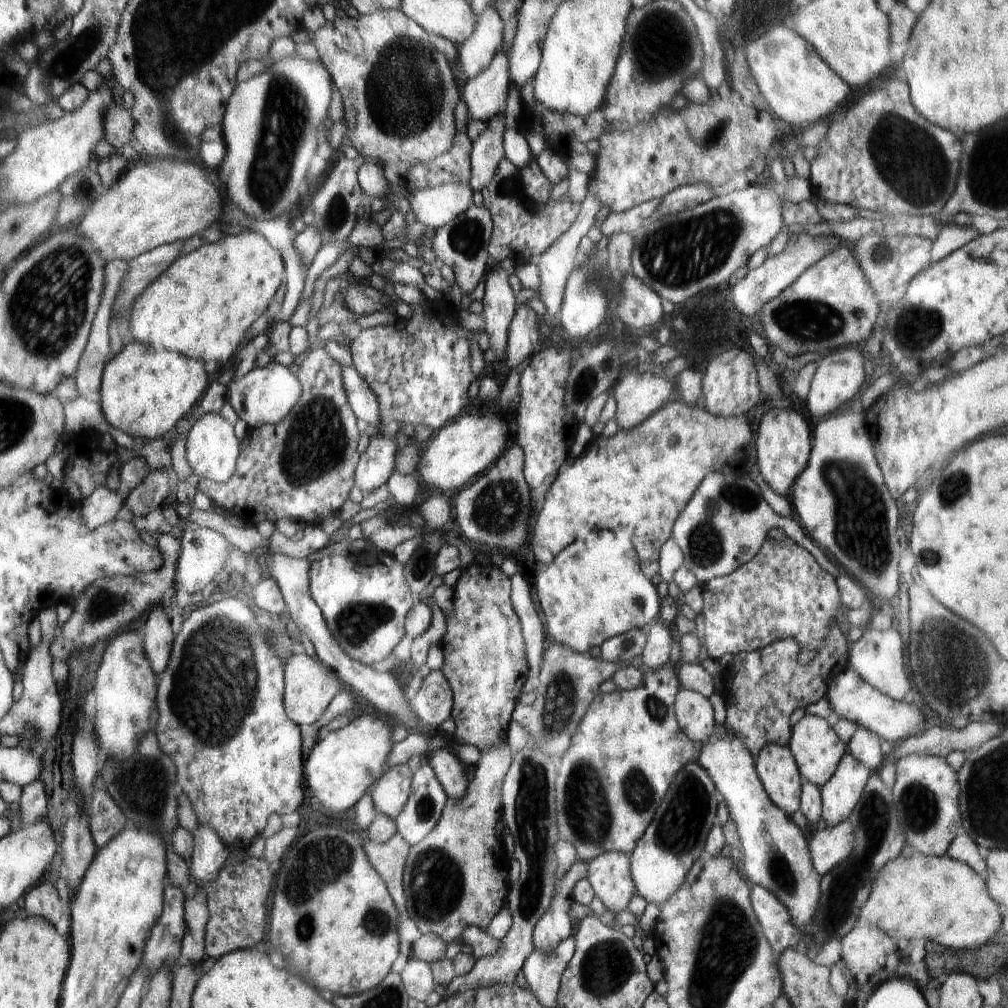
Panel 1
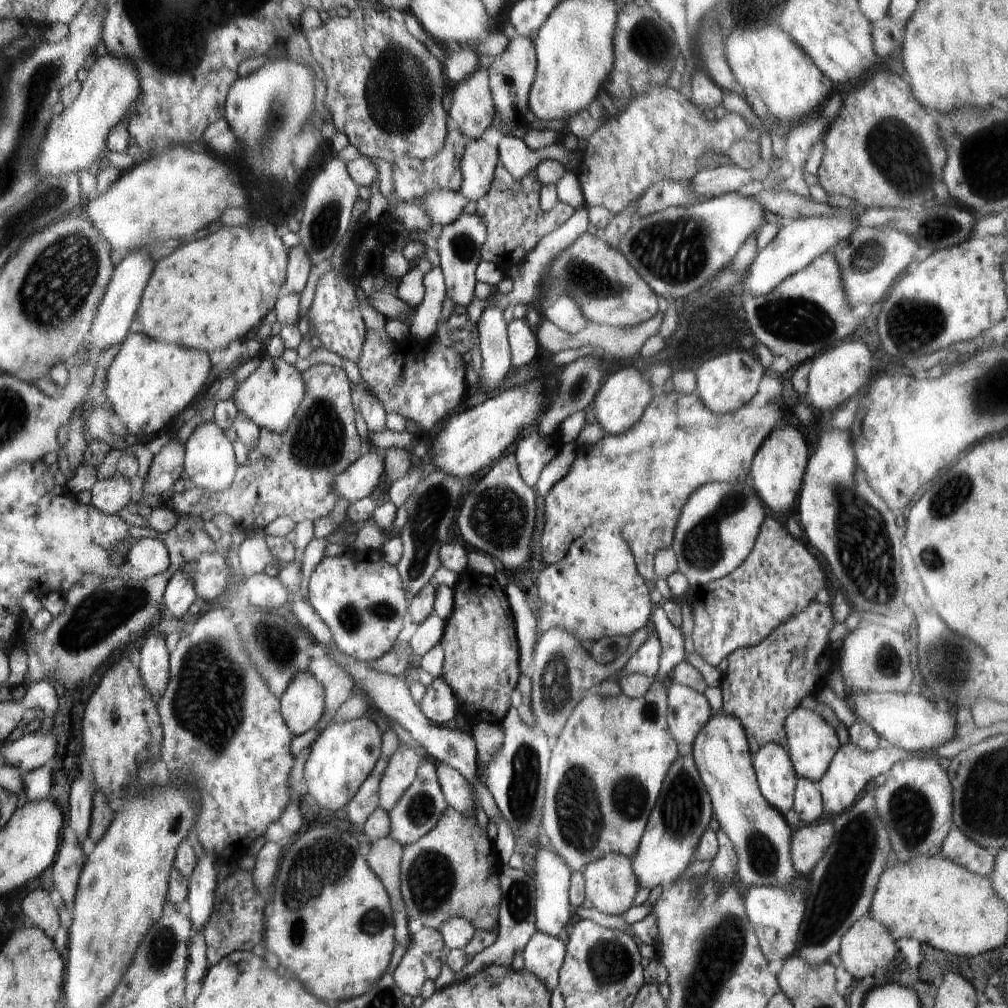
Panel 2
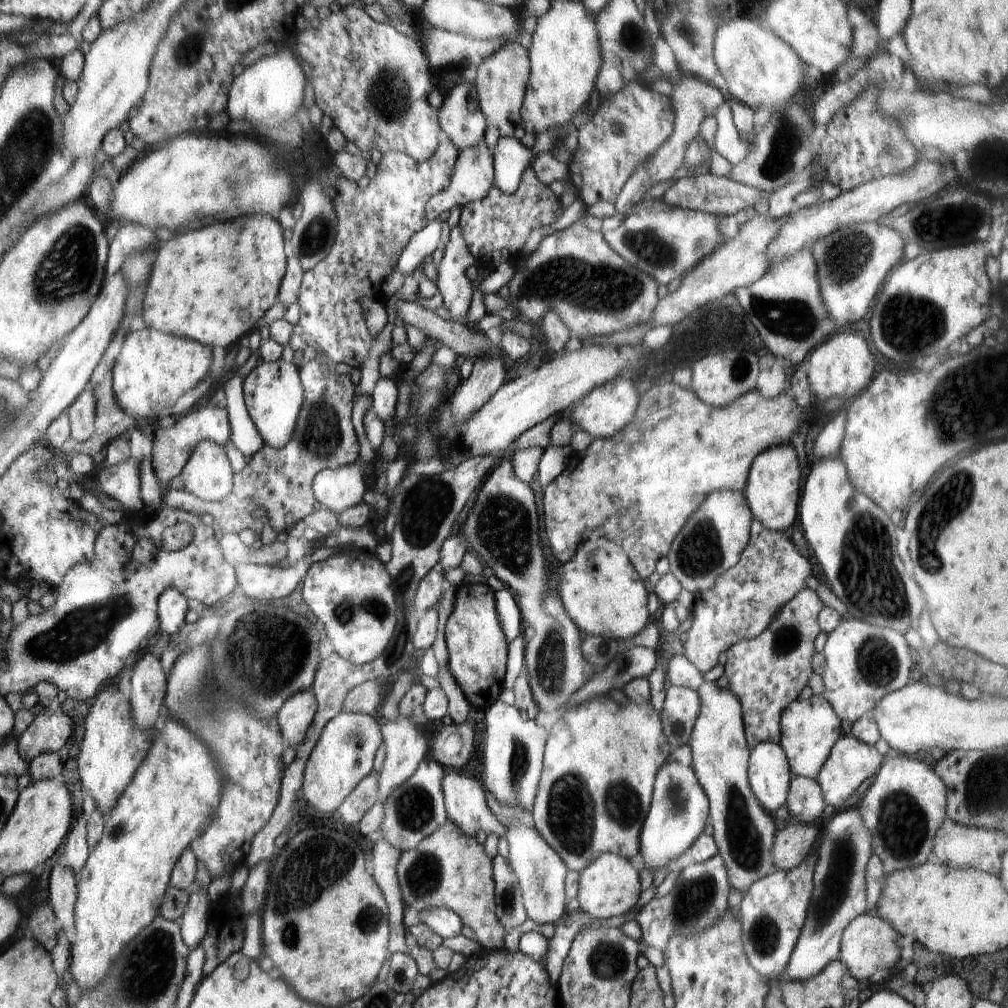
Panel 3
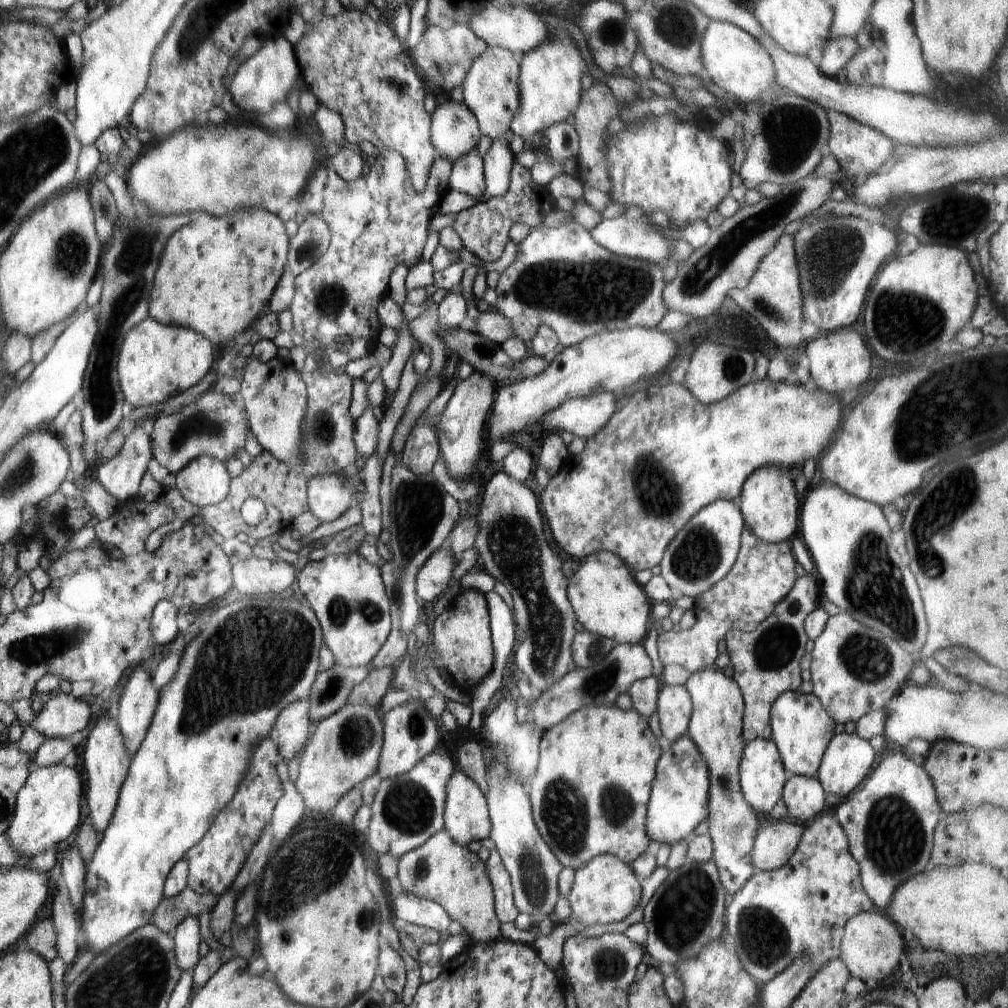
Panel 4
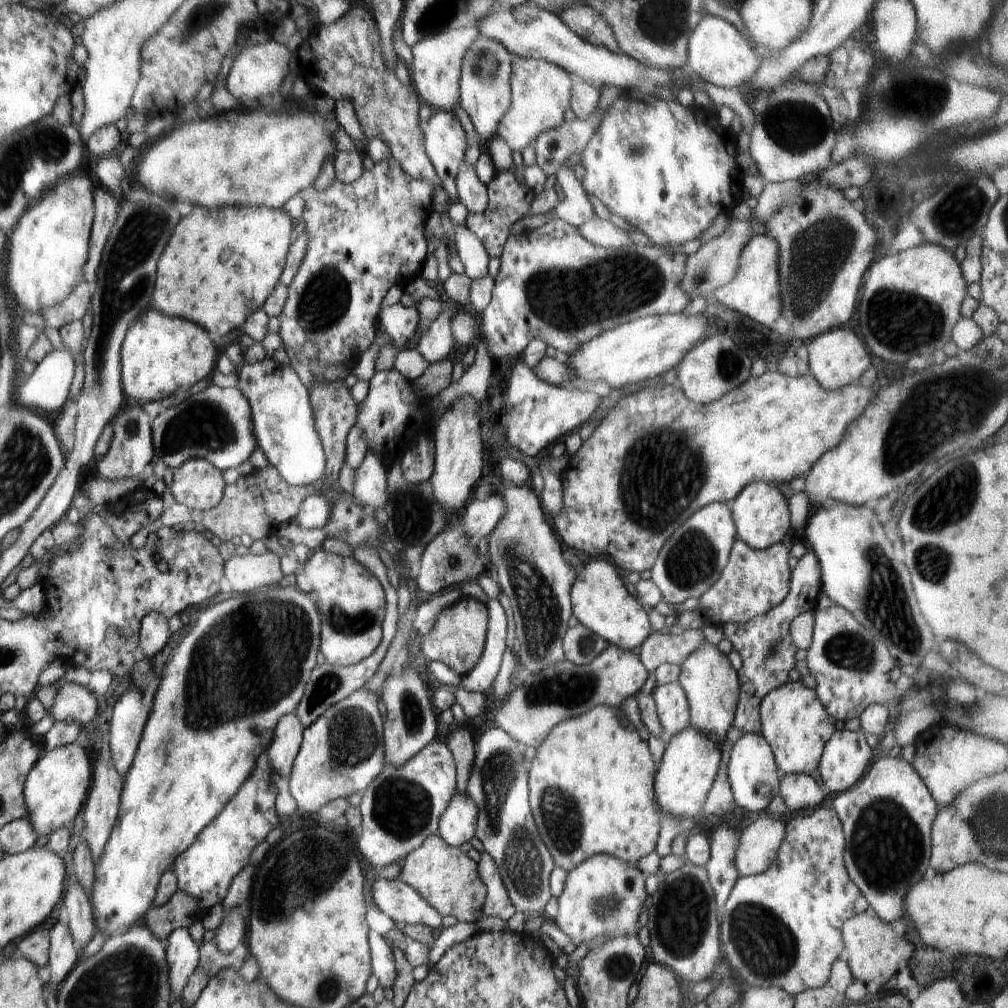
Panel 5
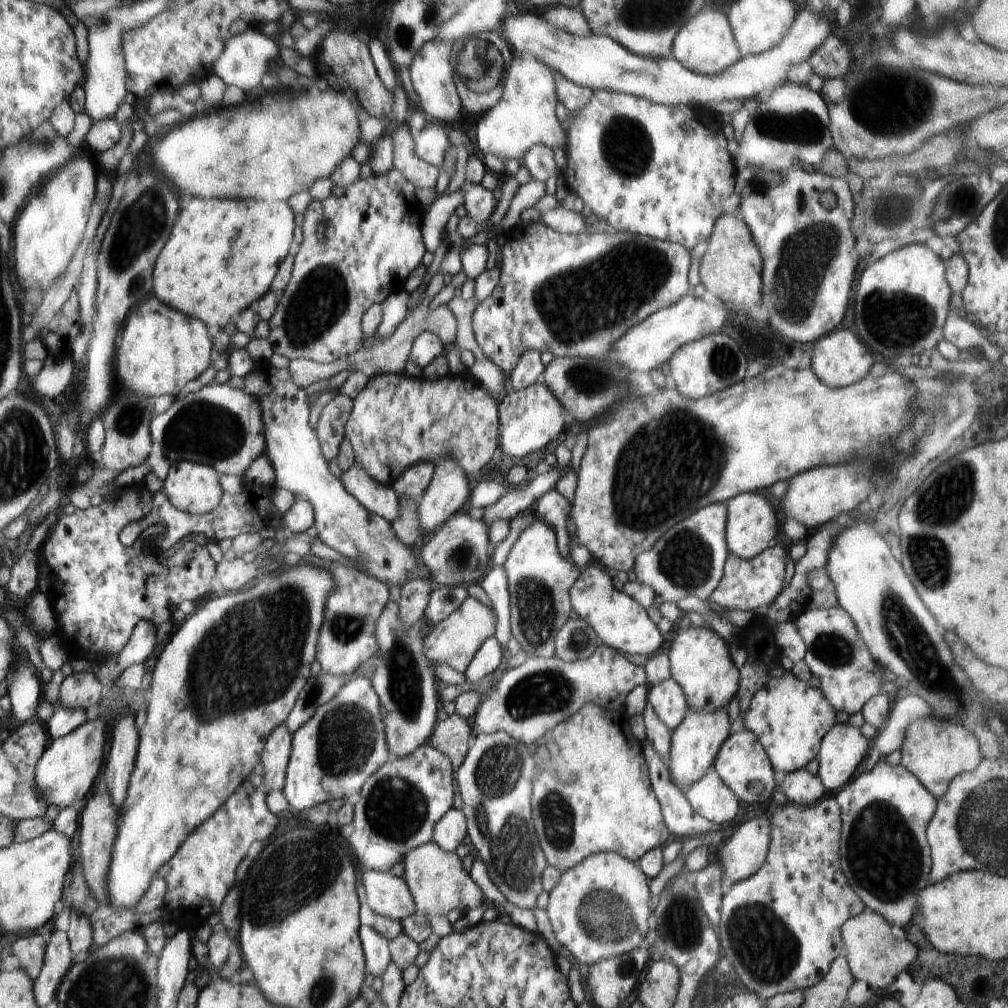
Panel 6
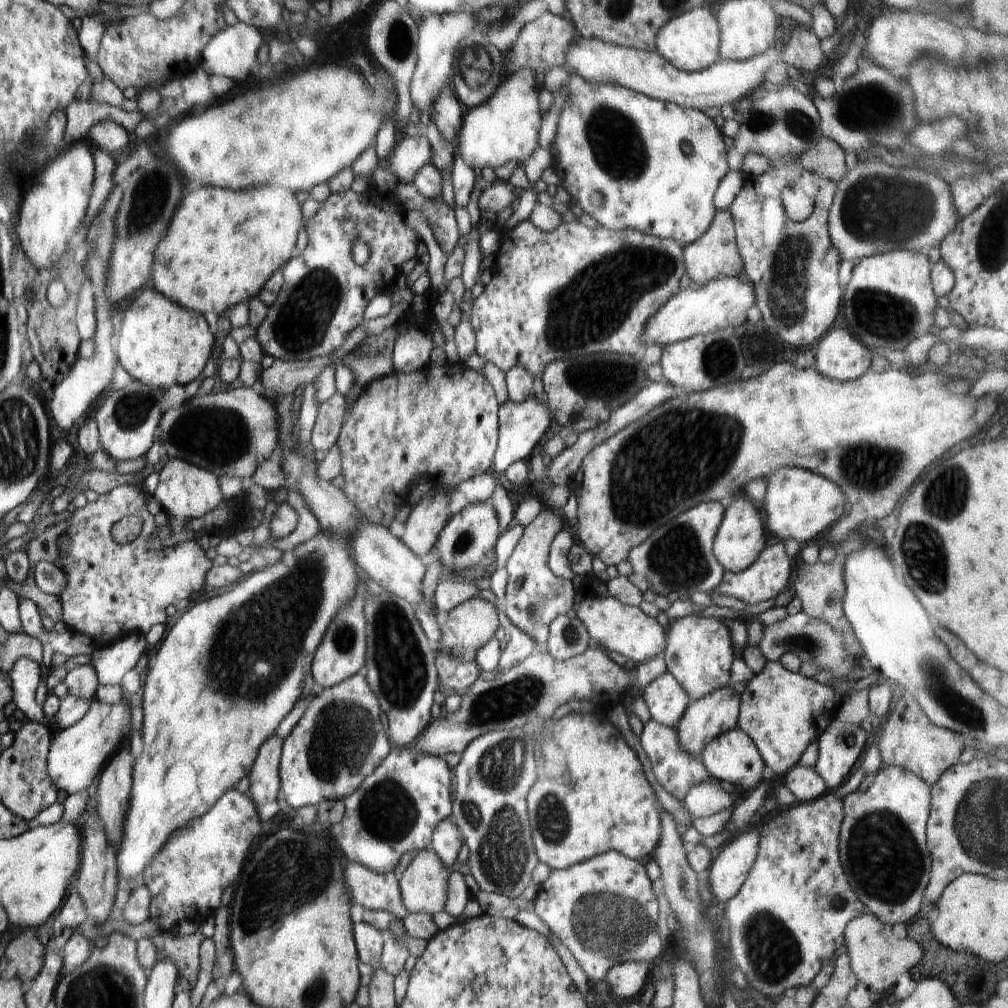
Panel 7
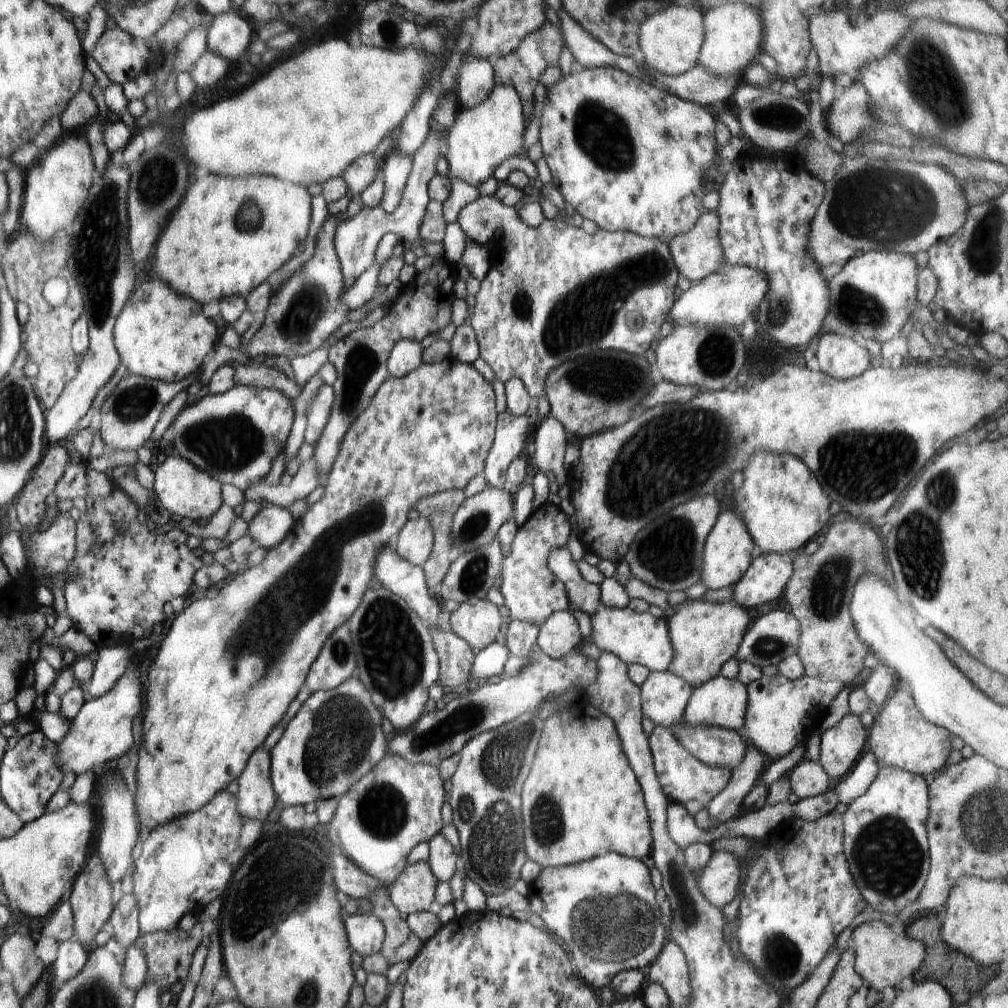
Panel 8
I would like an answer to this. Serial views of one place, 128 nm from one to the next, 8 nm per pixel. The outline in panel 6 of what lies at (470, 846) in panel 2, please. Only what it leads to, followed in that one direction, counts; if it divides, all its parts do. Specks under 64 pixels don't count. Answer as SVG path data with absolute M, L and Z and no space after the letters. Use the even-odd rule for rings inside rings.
M434 841L427 842L409 851L403 858L404 882L414 898L416 911L422 914L446 916L452 910L465 914L484 905L484 892L474 882L470 872L463 868L462 858L455 852L444 852Z

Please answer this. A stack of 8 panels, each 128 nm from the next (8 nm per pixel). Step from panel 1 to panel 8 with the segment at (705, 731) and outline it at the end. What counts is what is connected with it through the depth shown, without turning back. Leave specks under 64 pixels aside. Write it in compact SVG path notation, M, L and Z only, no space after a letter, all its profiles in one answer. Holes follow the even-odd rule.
M652 671L641 686L643 718L669 728L683 721L692 687L668 671Z

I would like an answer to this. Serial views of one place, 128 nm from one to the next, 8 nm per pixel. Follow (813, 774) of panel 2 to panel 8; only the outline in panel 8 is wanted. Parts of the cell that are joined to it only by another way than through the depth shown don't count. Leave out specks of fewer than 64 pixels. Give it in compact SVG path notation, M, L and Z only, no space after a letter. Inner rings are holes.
M782 674L762 675L747 685L748 706L744 718L746 742L773 762L790 753L813 728L816 714L838 696L844 685L838 681L822 681L804 674L790 680Z

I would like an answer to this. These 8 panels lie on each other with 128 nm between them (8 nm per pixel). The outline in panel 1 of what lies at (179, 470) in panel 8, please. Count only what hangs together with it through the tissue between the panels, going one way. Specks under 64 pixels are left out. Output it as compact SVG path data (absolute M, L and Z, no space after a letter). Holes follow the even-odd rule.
M208 412L199 417L188 430L186 442L187 459L193 474L214 483L226 483L232 477L241 452L240 443L235 435L234 427L222 418L220 413Z

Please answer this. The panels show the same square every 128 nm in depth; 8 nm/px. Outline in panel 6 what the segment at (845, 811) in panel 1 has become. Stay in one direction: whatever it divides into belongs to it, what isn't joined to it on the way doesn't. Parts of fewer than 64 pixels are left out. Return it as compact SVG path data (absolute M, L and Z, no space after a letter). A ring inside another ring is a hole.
M834 723L828 734L822 738L820 752L818 752L819 770L817 775L820 777L826 790L834 792L852 780L858 765L864 760L868 750L868 739L861 733L858 727L851 726L849 723Z

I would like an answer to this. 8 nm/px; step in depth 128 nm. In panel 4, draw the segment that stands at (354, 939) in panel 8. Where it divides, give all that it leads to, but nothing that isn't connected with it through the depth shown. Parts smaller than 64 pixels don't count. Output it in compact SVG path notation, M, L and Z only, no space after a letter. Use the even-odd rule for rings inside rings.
M379 946L380 956L378 956L378 972L382 974L382 980L386 986L387 991L391 990L394 994L402 994L404 986L406 986L406 964L402 962L402 958L396 950L392 950L390 946Z

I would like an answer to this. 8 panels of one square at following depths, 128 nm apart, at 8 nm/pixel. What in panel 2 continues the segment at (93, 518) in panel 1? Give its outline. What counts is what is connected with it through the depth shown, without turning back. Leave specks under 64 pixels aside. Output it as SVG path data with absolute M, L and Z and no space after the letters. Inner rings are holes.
M116 474L106 479L98 479L92 493L91 504L106 515L118 514L122 507L131 502L131 482Z

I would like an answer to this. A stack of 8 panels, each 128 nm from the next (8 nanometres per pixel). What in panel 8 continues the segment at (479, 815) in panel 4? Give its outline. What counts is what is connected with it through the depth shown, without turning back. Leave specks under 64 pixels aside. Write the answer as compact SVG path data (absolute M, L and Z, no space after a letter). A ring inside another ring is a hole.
M438 832L429 841L429 859L432 874L439 882L450 882L454 872L459 868L459 857L454 851L454 847L448 842L441 832Z

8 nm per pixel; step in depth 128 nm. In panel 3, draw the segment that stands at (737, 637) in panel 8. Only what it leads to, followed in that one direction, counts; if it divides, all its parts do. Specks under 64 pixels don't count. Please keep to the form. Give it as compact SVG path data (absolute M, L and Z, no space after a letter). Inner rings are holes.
M703 681L696 692L701 704L688 743L693 768L709 801L709 815L712 818L712 830L714 830L713 840L718 848L719 858L722 858L723 866L726 868L729 886L745 894L756 880L776 870L771 862L771 847L777 830L773 822L774 815L768 814L759 806L749 786L747 776L749 749L744 733L740 700L728 689L718 688L715 682Z

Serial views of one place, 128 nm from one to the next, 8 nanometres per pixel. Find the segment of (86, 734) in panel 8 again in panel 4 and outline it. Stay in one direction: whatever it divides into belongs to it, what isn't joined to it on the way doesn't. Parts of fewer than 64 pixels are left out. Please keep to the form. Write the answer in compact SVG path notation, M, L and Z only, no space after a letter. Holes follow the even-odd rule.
M62 763L38 767L38 770L30 772L24 788L17 794L13 824L6 830L12 846L18 850L18 860L24 855L38 859L40 854L64 842L80 822L80 798L82 780L74 768L68 768Z

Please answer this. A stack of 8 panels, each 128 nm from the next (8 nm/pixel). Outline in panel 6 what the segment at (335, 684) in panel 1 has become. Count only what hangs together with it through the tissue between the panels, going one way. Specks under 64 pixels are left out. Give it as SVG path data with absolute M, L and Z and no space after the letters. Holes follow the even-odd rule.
M280 724L270 733L261 754L258 771L264 778L261 788L267 793L283 790L290 752L292 752L292 732L288 732L286 724Z

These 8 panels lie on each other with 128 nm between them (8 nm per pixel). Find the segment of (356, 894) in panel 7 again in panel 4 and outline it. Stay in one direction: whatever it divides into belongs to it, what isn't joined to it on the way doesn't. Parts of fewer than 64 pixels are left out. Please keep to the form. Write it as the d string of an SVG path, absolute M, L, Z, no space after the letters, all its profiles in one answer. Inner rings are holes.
M406 893L394 894L389 899L392 902L394 917L402 918L404 922L437 930L443 936L447 936L451 918L442 905Z

